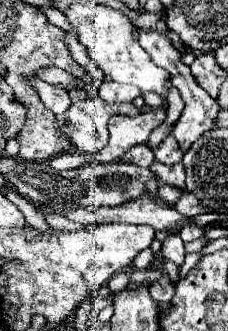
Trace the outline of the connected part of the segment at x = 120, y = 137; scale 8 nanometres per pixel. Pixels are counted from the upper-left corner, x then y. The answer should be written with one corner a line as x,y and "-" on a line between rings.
158,108
158,112
146,112
134,118
114,115
108,123
110,142
102,152
96,154
96,162
114,162
118,156
122,156
130,146
144,144
148,140
148,134
162,124
166,118
166,112

